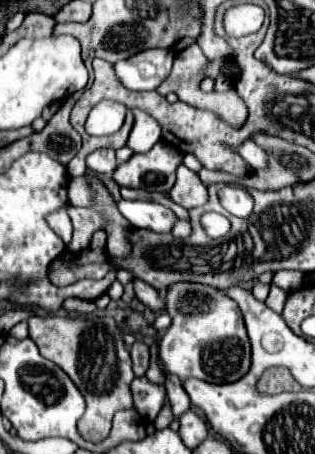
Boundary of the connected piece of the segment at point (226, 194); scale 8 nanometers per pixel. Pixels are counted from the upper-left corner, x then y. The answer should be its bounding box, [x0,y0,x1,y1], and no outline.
[219,185,253,213]

